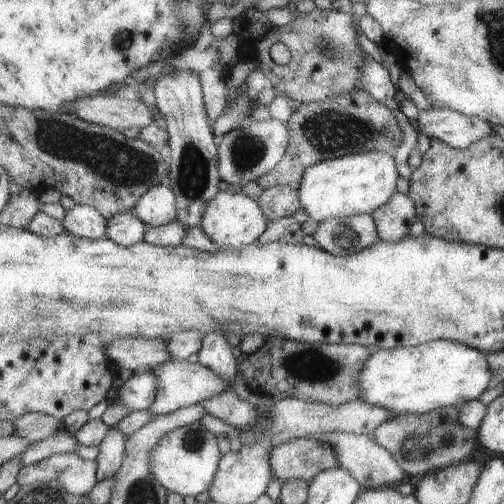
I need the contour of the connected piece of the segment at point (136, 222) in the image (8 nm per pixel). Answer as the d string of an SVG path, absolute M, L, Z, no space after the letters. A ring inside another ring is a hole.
M131 210L108 220L108 237L121 245L132 246L144 241L145 232L150 229L151 226L142 222Z

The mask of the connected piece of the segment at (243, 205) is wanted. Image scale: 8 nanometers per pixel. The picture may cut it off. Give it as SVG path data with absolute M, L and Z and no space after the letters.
M218 191L214 198L205 206L204 214L200 222L201 230L204 231L212 242L216 242L222 248L239 249L242 246L256 242L258 236L266 230L269 219L262 212L262 207L256 200L252 200L246 194L229 191Z

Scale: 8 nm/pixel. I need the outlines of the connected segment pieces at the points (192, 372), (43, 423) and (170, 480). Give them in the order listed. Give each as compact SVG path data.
M168 360L151 370L158 378L158 392L156 399L149 410L155 415L165 415L182 407L196 405L200 400L208 400L214 394L220 394L228 389L228 384L220 380L220 376L214 370L208 370L206 366L189 361Z
M34 411L20 416L14 424L18 426L16 436L28 438L30 442L38 442L58 432L58 429L65 425L65 421L50 414Z
M200 421L174 429L160 438L158 446L150 454L152 476L165 486L170 493L198 496L214 483L222 454L218 449L218 436L209 432Z

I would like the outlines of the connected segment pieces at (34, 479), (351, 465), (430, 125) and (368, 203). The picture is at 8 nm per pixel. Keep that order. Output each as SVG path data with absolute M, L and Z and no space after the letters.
M72 452L60 453L43 461L25 465L17 482L18 490L10 490L6 498L10 500L24 486L60 482L73 495L90 495L100 481L99 468L97 459L86 460L80 454Z
M327 432L318 433L317 439L320 442L326 442L334 448L336 452L336 460L340 468L348 470L354 480L362 485L362 488L374 489L386 487L388 484L396 484L404 478L405 472L400 468L400 465L392 458L392 455L386 448L382 448L381 444L374 442L374 439L366 436L343 432Z
M430 107L419 110L417 117L410 119L410 124L416 132L424 134L429 139L436 138L457 149L468 148L476 140L495 134L489 122L452 109Z
M363 152L340 158L326 159L312 167L306 168L302 174L302 183L298 186L298 196L302 209L308 214L309 218L320 223L323 220L338 217L350 217L360 213L373 214L376 208L380 208L389 202L390 196L396 192L396 182L398 182L398 168L396 160L384 152Z

